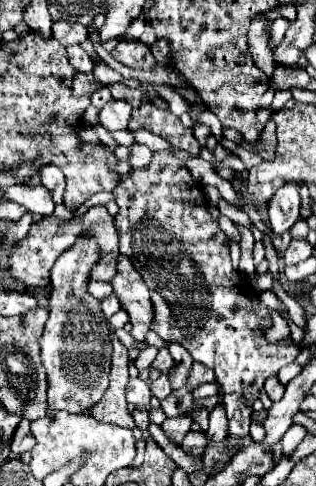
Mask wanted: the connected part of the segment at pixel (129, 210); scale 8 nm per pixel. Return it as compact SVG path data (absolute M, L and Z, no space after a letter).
M167 151L155 153L153 163L149 167L133 169L131 173L121 175L121 181L113 189L113 195L115 203L119 205L119 213L115 215L115 225L119 231L119 249L125 257L133 261L135 269L141 273L143 281L151 291L151 301L155 307L153 331L169 343L183 345L195 361L215 371L217 381L223 389L221 403L229 419L225 449L233 451L237 447L251 445L251 405L263 389L265 379L277 375L281 367L293 363L299 349L291 341L265 341L263 331L259 329L259 319L269 315L269 311L253 293L249 281L237 269L233 269L229 249L225 247L227 235L211 217L201 185L191 177L191 173L181 165L177 157L169 155Z

